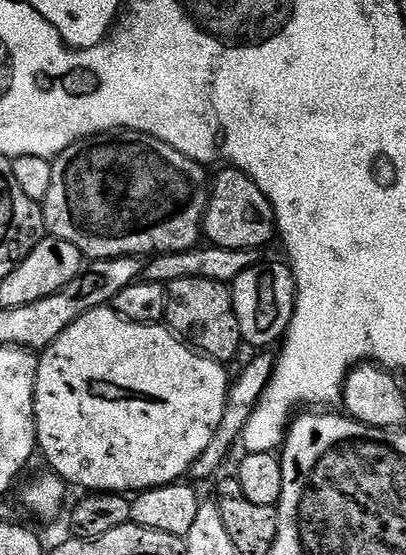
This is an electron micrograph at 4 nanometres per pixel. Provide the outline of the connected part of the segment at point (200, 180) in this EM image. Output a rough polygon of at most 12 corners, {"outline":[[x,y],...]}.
{"outline":[[153,136],[53,160],[46,233],[90,261],[203,240],[206,169]]}

